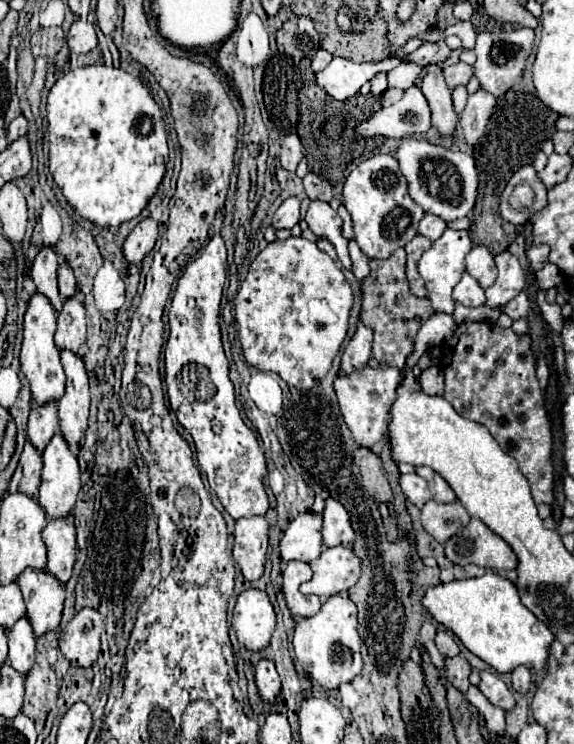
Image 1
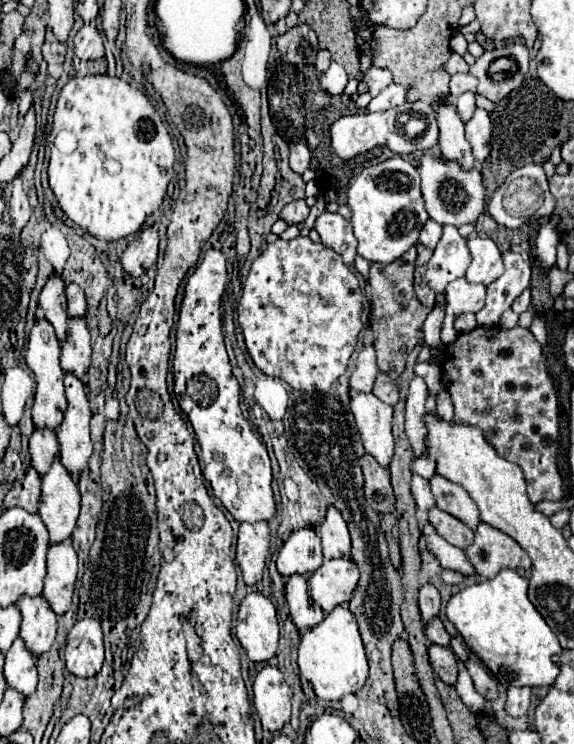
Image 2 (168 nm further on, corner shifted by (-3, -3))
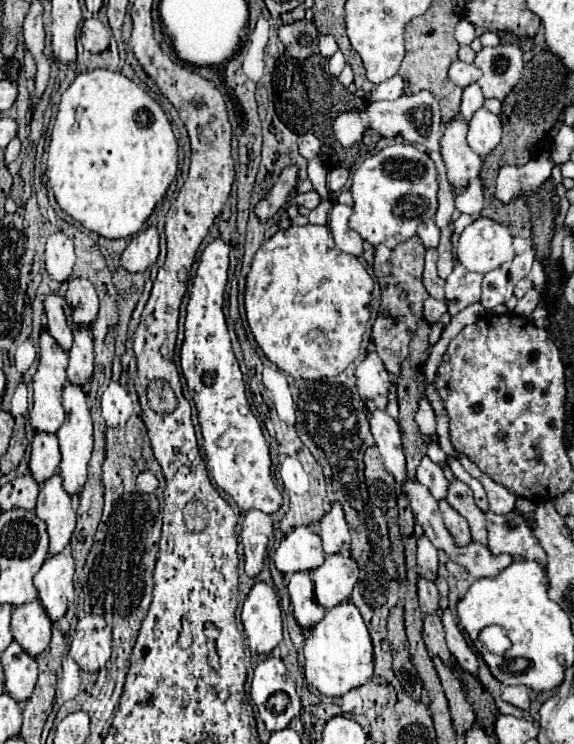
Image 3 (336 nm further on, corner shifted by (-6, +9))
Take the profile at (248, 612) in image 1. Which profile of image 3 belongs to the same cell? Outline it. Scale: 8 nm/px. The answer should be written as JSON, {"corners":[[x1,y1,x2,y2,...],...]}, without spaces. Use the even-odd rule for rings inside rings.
{"corners":[[255,582,241,612,249,648,255,654,271,654,281,642,283,620,275,590,265,582]]}

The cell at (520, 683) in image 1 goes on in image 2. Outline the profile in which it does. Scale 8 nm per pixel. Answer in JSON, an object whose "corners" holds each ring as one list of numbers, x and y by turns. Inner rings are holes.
{"corners":[[508,688,508,700,506,700,506,712,514,718,524,716,530,706,530,688]]}

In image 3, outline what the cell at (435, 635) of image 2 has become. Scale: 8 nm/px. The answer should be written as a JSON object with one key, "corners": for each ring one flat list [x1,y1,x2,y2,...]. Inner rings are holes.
{"corners":[[419,578,417,586,419,586,419,606,421,606,421,612,425,616,435,614,439,610,439,590,437,590,437,586,433,582,423,580,423,578]]}

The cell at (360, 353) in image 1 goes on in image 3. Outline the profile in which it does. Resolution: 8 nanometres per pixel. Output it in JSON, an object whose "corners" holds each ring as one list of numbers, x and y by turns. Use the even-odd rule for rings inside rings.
{"corners":[[369,352,355,370,357,390,367,402,367,408,385,408,389,390,389,372,385,370,377,352]]}

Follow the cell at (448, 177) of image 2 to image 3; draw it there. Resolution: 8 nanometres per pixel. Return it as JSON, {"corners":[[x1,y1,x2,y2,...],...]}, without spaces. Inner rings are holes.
{"corners":[[473,178,469,180,465,192,459,192,455,194,455,208,463,214,471,214,471,216,477,216,481,212,481,206,483,206,483,184,481,184,481,178]]}

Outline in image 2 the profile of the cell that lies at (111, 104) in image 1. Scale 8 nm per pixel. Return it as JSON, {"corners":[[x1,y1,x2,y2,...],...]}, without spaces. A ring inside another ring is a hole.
{"corners":[[110,51,98,59,99,74,72,78,60,92,50,132,48,180,62,212,82,230,98,240,120,240,142,228,146,218,158,210,174,176,174,146,166,126,148,98,121,77]]}

